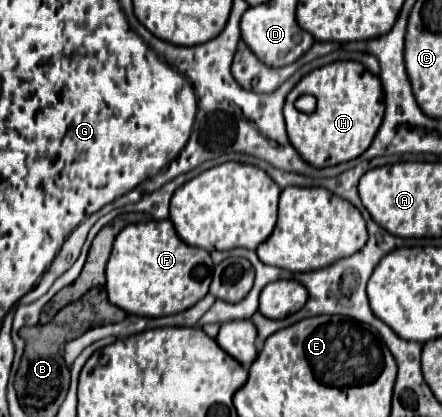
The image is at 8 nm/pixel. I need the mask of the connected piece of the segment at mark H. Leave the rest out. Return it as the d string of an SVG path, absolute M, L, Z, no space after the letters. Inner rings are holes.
M334 61L330 65L310 71L288 93L284 105L288 137L302 155L302 159L312 167L330 167L360 157L370 147L382 123L382 117L384 117L382 83L358 61ZM306 93L318 99L318 107L314 113L300 113L294 107L294 101Z

